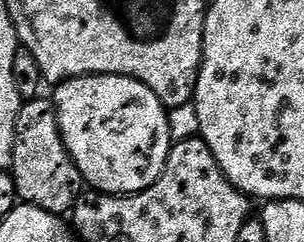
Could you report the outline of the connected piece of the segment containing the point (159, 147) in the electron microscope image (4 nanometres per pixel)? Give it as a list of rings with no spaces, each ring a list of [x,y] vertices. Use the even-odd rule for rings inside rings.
[[[78,76],[58,85],[54,92],[55,117],[65,150],[69,150],[88,189],[106,192],[109,196],[131,196],[135,192],[144,192],[161,178],[173,141],[167,121],[168,109],[149,86],[128,76]]]

